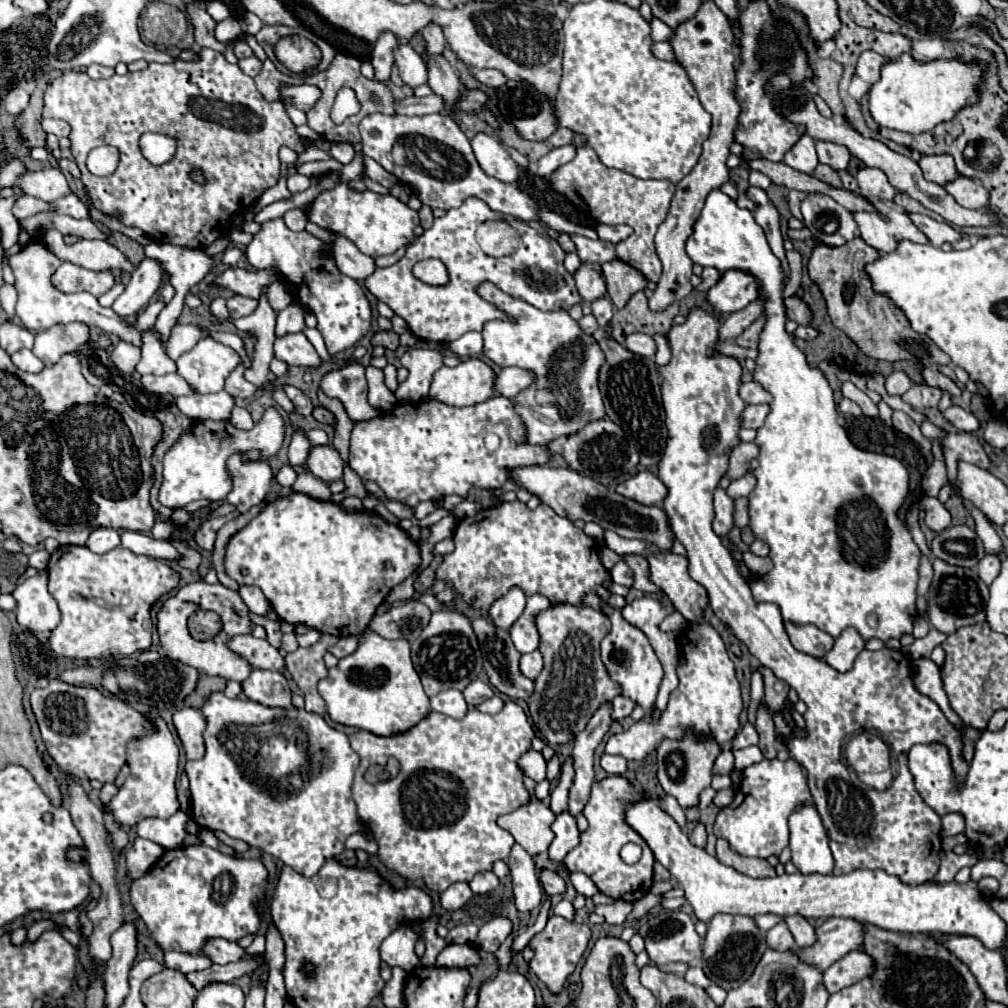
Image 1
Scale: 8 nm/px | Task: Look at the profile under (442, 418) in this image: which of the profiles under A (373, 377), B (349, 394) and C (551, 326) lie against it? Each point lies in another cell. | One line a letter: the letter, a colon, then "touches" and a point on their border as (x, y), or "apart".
A: touches (389, 409)
B: touches (367, 419)
C: touches (525, 427)

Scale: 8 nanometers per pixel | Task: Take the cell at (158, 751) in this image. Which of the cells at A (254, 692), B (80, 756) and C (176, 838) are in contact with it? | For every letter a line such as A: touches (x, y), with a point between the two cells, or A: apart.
A: apart
B: touches (131, 741)
C: touches (158, 816)

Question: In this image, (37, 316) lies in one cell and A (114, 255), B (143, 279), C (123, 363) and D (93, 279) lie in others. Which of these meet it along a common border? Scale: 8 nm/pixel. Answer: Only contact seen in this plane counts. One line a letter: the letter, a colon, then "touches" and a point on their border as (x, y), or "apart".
A: touches (50, 249)
B: touches (116, 312)
C: touches (131, 343)
D: touches (65, 291)

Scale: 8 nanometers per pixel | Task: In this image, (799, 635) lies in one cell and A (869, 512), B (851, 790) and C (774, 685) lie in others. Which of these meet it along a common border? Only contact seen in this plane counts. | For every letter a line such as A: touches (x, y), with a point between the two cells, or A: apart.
A: touches (812, 625)
B: touches (795, 647)
C: apart

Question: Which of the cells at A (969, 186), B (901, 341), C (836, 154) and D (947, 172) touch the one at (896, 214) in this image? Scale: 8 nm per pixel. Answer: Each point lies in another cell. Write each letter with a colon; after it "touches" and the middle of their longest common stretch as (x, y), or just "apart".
A: apart
B: touches (868, 244)
C: apart
D: apart

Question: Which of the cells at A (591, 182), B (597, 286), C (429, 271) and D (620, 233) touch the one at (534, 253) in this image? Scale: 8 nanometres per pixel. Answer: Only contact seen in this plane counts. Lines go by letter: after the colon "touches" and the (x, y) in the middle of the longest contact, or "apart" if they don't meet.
A: apart
B: touches (577, 289)
C: touches (424, 281)
D: apart

